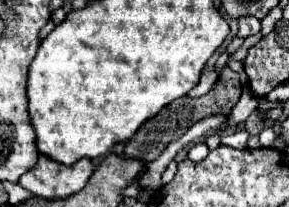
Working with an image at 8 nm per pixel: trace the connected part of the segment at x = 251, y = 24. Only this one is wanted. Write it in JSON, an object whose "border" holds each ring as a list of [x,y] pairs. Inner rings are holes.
{"border":[[[246,16],[246,18],[240,18],[240,30],[238,30],[238,36],[246,38],[250,34],[256,34],[260,32],[260,20],[254,18],[254,16]]]}

